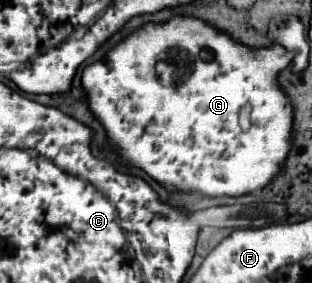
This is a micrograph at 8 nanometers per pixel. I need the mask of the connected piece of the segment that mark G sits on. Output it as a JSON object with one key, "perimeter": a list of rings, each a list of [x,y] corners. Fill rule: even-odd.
{"perimeter":[[[176,16],[170,18],[164,24],[146,24],[142,30],[130,34],[126,40],[122,40],[116,48],[112,48],[106,58],[100,62],[94,62],[84,68],[82,72],[82,86],[88,96],[90,110],[100,118],[100,122],[106,128],[108,134],[108,144],[120,152],[122,160],[128,160],[132,166],[142,168],[146,174],[150,174],[156,182],[166,186],[168,190],[198,190],[204,196],[240,196],[246,192],[254,192],[258,188],[264,188],[276,174],[278,174],[278,160],[282,156],[288,156],[290,152],[290,130],[292,130],[292,106],[288,96],[282,92],[278,86],[278,72],[284,70],[292,60],[292,54],[286,52],[282,46],[272,46],[272,48],[260,48],[260,50],[248,50],[246,46],[238,46],[228,34],[216,30],[214,26],[206,24],[200,18],[186,18],[186,16]]]}

